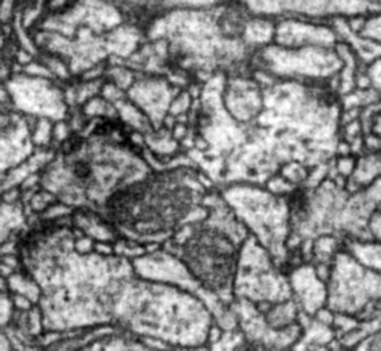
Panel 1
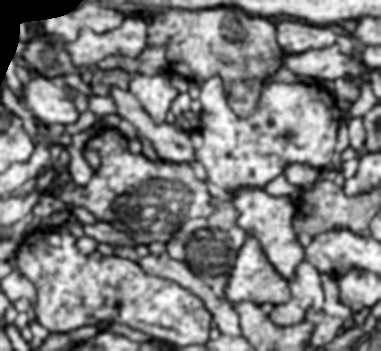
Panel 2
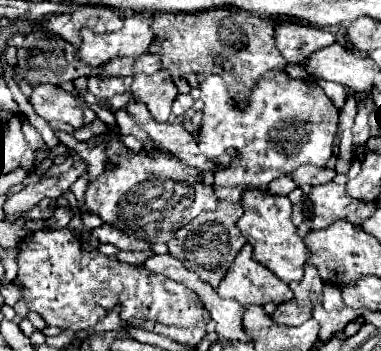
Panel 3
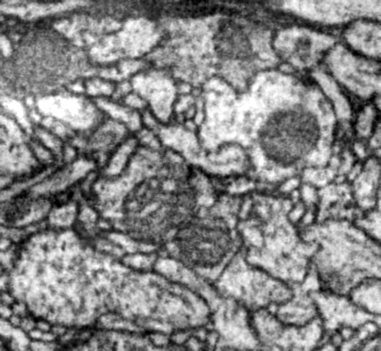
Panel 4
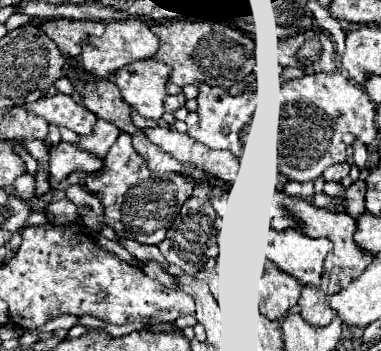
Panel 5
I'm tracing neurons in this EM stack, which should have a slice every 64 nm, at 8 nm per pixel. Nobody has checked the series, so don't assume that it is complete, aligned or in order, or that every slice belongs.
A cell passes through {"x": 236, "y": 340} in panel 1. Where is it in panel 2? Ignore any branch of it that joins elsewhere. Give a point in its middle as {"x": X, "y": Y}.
{"x": 229, "y": 348}

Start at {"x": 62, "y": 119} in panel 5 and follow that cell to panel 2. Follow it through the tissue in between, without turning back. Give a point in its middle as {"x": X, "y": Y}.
{"x": 49, "y": 103}

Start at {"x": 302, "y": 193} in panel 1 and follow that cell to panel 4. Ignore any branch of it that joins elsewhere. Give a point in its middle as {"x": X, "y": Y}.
{"x": 335, "y": 201}

